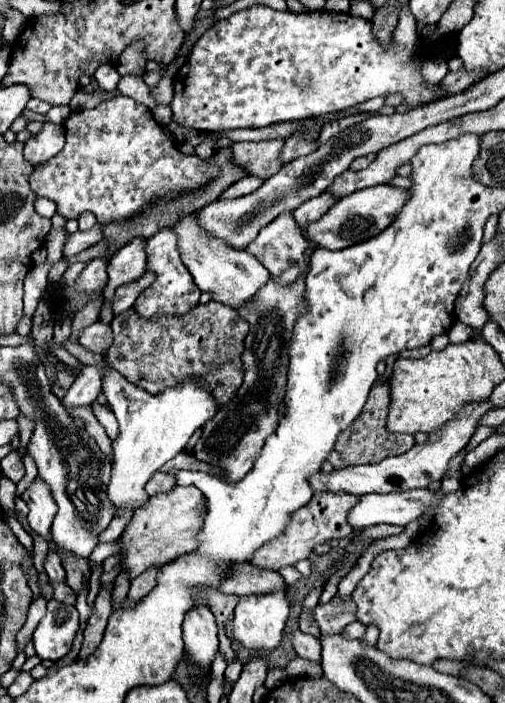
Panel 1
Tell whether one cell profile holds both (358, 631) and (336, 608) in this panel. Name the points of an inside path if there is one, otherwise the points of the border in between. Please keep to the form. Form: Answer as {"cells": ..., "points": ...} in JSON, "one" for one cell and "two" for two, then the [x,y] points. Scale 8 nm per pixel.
{"cells":"two","points":[[340,634],[340,632],[342,632],[342,630],[348,624],[350,624],[350,622],[355,621]]}

